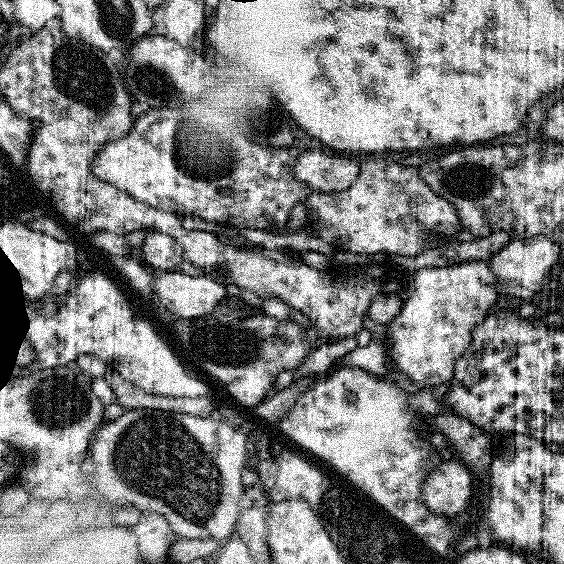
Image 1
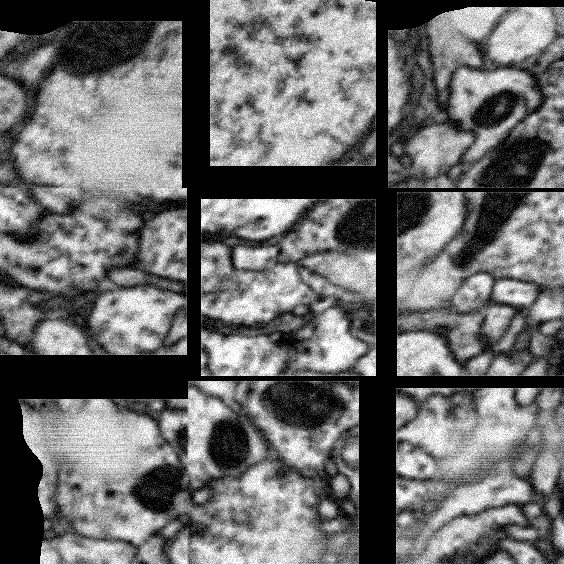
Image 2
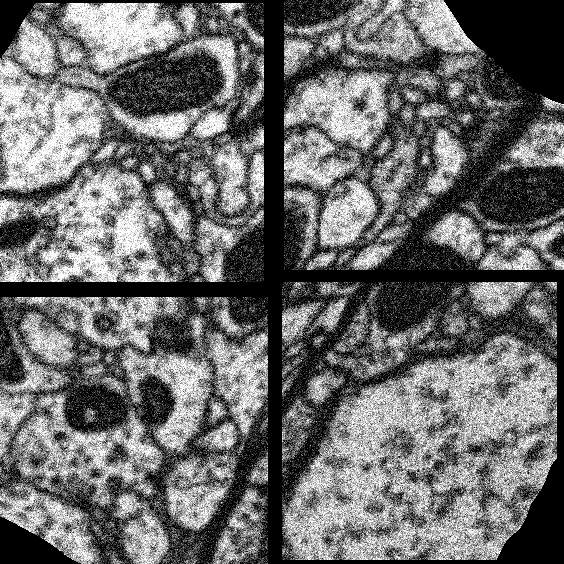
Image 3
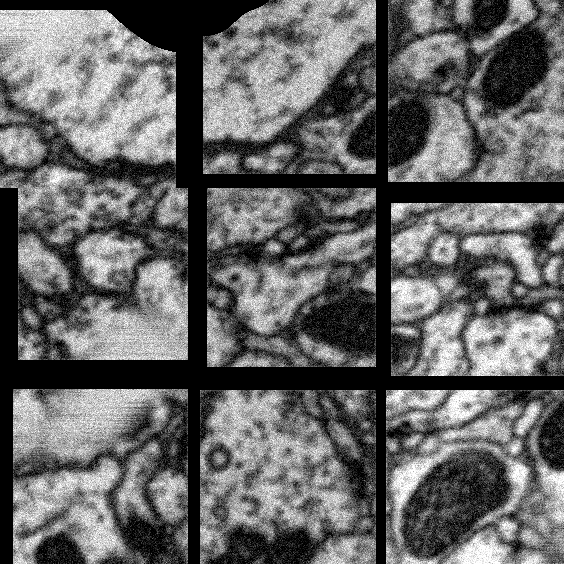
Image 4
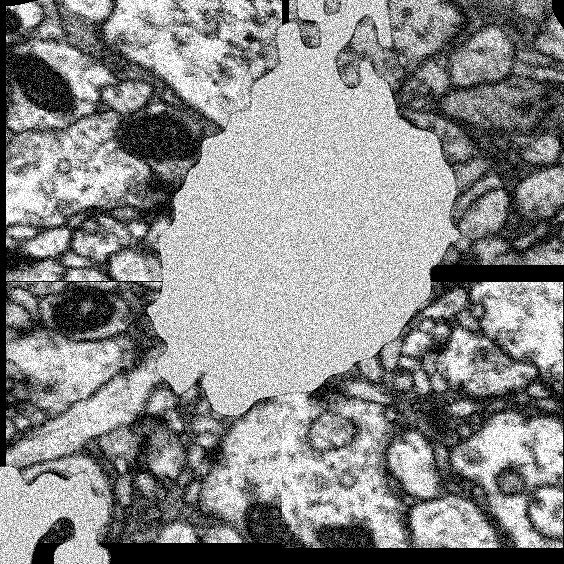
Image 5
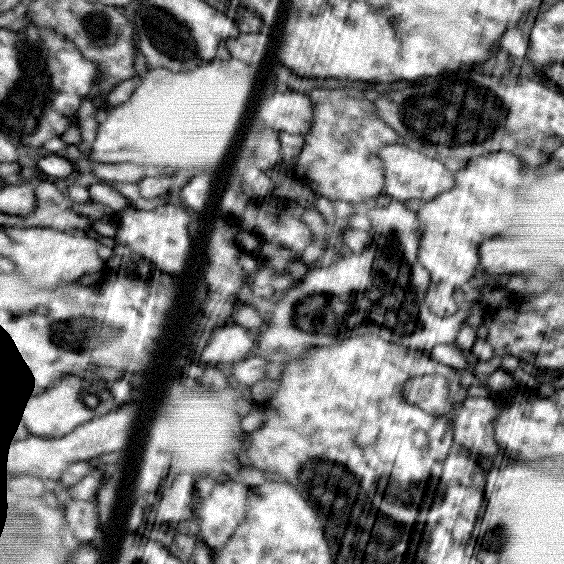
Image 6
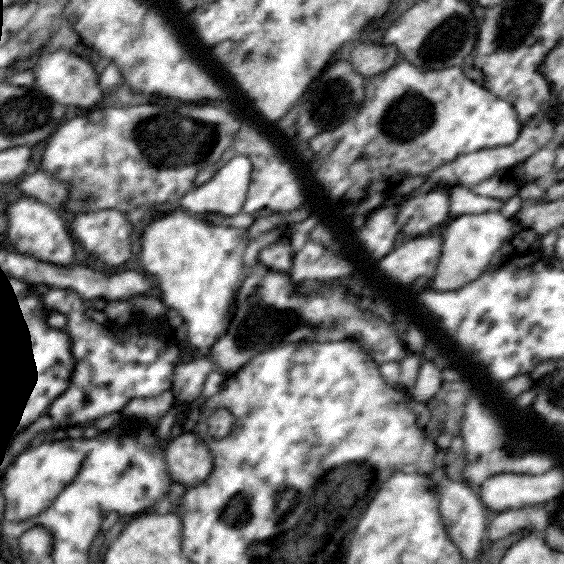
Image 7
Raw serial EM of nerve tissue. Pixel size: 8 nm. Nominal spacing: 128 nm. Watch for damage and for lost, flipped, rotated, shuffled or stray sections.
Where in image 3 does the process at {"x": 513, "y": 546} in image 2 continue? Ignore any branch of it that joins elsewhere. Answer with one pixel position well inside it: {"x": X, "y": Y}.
{"x": 186, "y": 14}

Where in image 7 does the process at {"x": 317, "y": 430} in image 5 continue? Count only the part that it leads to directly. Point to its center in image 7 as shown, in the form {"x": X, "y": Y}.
{"x": 220, "y": 422}

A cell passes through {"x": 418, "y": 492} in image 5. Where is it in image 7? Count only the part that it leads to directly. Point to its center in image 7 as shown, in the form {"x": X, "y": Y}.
{"x": 186, "y": 458}

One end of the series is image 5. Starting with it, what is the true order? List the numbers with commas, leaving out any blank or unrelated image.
5, 6, 7, 1, 4, 3, 2

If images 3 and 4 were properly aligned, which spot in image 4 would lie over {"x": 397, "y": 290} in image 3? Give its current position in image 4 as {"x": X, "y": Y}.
{"x": 371, "y": 150}

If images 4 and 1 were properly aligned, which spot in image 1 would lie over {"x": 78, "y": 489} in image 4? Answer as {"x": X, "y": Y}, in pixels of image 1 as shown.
{"x": 536, "y": 478}

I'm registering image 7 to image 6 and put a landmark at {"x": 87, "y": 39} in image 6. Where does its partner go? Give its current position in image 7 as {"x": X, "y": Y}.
{"x": 533, "y": 24}

